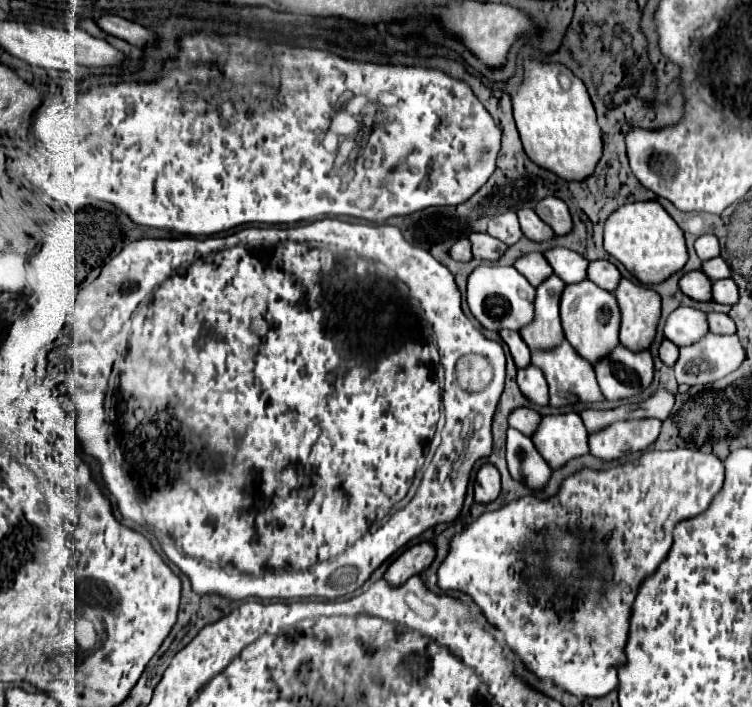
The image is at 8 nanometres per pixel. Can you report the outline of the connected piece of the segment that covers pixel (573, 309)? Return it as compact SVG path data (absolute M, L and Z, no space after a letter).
M589 279L577 285L567 285L561 295L561 325L565 339L573 345L573 349L595 367L619 345L621 313L615 295L609 291L601 291Z

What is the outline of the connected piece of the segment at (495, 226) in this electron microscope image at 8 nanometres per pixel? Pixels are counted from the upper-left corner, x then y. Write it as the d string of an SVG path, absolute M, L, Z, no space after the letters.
M507 211L503 215L497 215L489 221L489 231L487 231L491 237L503 241L505 245L515 245L523 233L519 229L519 221L517 221L517 215L513 211Z

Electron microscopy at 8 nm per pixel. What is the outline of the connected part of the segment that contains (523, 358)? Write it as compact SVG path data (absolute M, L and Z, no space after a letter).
M501 331L499 335L507 343L507 347L511 351L511 357L513 357L513 361L517 365L517 369L529 367L531 365L531 353L529 353L529 347L525 345L525 341L521 339L521 335L515 333L515 331Z

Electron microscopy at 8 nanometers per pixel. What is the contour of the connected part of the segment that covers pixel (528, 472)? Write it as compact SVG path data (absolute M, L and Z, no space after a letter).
M517 429L507 431L507 467L515 481L525 483L533 491L543 491L551 477L551 467L543 463L533 441Z

